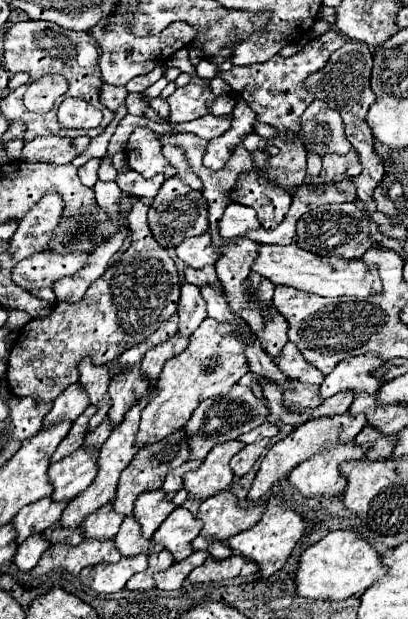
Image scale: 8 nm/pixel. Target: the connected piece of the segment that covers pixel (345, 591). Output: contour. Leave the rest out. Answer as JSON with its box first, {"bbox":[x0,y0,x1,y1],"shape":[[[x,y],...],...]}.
{"bbox":[296,531,386,601],"shape":[[[330,531],[324,539],[302,551],[296,569],[296,595],[320,601],[340,601],[348,597],[360,597],[372,587],[386,567],[380,563],[372,545],[362,541],[352,531]]]}

